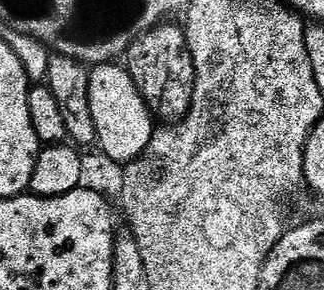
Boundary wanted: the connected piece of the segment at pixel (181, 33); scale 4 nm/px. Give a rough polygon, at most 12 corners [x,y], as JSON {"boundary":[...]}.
{"boundary":[[161,22],[125,57],[152,117],[187,117],[195,63],[187,33]]}

